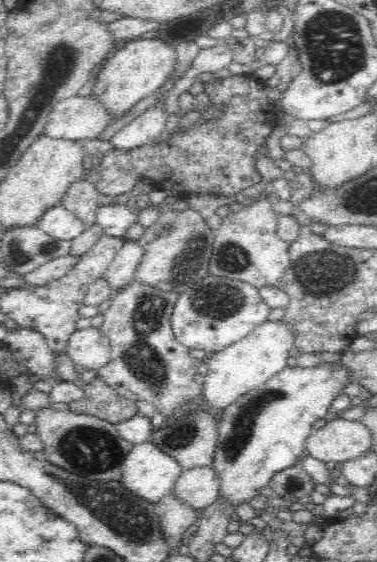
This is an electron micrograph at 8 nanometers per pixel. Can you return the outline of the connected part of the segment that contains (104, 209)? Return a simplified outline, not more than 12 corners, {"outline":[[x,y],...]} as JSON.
{"outline":[[124,204],[98,206],[103,235],[124,237],[137,214]]}

